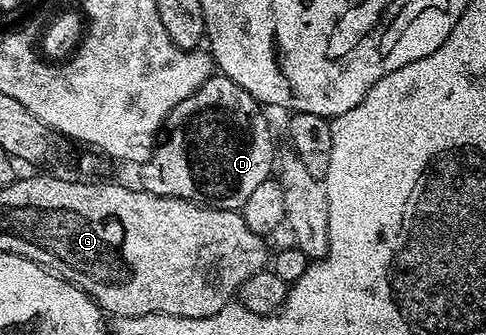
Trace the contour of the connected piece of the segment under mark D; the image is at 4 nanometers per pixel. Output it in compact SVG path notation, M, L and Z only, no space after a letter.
M221 75L210 77L166 118L164 136L155 144L154 154L140 166L141 188L157 197L197 201L211 209L241 210L242 205L248 203L248 195L252 195L260 183L271 180L276 169L274 133L262 112L264 109L260 102L244 91L240 83Z

